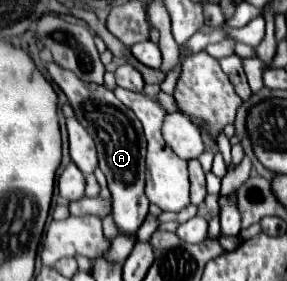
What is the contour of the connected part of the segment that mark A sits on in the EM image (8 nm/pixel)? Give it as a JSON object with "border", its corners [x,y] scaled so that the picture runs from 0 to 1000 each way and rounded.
{"border":[[[160,224],[160,246],[167,246],[181,288],[237,345],[237,359],[265,402],[265,423],[286,438],[286,452],[321,480],[321,495],[334,509],[348,601],[369,623],[376,673],[390,687],[390,772],[411,808],[411,829],[418,836],[474,836],[516,765],[516,730],[523,730],[523,715],[502,694],[509,488],[495,473],[495,438],[362,302],[293,295],[251,253],[230,253],[195,224]]]}

